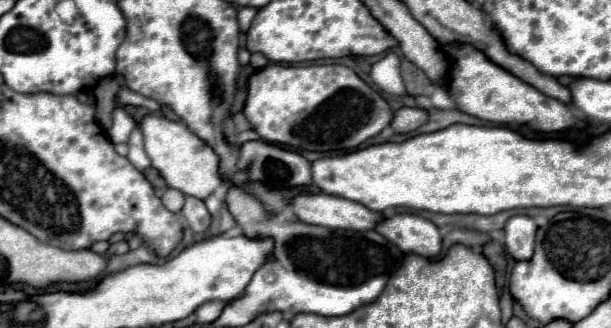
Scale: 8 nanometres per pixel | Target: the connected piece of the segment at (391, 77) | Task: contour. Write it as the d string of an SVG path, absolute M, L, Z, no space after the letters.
M395 54L385 56L371 68L371 80L387 94L393 96L405 96L405 84L399 74L399 58Z

